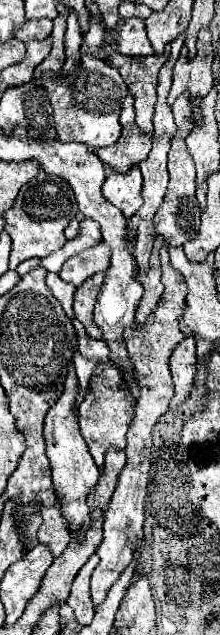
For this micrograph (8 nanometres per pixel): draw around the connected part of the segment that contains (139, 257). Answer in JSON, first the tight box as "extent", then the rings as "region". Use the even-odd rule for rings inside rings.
{"extent":[135,92,201,270],"region":[[[183,92],[181,96],[177,96],[175,104],[173,104],[173,114],[175,114],[175,124],[177,124],[177,134],[175,138],[171,140],[171,150],[169,150],[169,162],[167,162],[167,168],[169,168],[169,186],[167,186],[167,192],[165,192],[165,198],[163,198],[163,204],[159,206],[155,218],[151,222],[139,222],[139,228],[137,228],[137,242],[135,242],[135,260],[137,260],[137,266],[143,266],[143,270],[147,268],[147,262],[149,262],[149,252],[153,248],[153,240],[155,240],[155,234],[161,234],[165,238],[165,244],[185,244],[189,240],[195,238],[197,230],[199,230],[199,224],[201,224],[201,206],[195,198],[195,164],[193,164],[193,158],[191,154],[187,152],[187,146],[185,146],[185,138],[189,136],[189,132],[195,128],[193,126],[193,118],[191,118],[191,100],[189,100],[189,94]]]}

